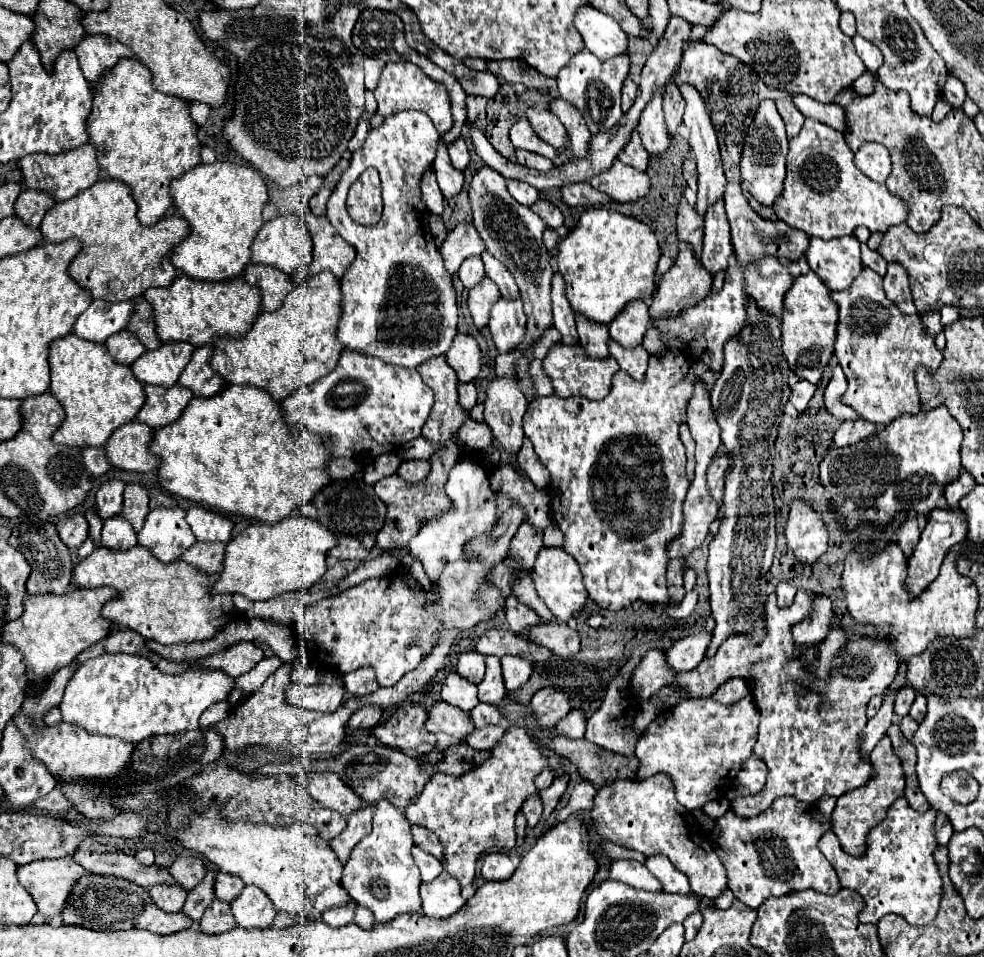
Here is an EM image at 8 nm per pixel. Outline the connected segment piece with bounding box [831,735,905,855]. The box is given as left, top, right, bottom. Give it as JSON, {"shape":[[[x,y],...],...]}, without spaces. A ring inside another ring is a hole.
{"shape":[[[885,735],[875,749],[871,751],[871,763],[875,767],[875,777],[863,785],[863,789],[853,789],[853,793],[845,793],[837,799],[837,807],[833,811],[833,833],[841,841],[841,849],[849,855],[861,855],[865,851],[865,839],[871,827],[879,825],[889,811],[891,803],[899,797],[903,797],[905,791],[905,775],[899,757],[895,757],[889,737]]]}

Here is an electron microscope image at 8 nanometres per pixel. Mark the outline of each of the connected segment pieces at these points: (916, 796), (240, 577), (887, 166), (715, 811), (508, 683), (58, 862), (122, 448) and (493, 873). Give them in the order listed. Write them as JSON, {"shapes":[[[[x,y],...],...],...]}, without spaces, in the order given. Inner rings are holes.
{"shapes":[[[[905,791],[905,797],[909,801],[909,805],[919,811],[919,813],[925,813],[925,807],[927,807],[927,799],[921,795],[921,791]]],[[[289,517],[289,519],[279,521],[277,525],[253,523],[243,533],[239,533],[235,539],[231,539],[231,543],[227,545],[225,569],[211,593],[239,593],[239,595],[249,597],[251,601],[267,601],[283,593],[311,589],[325,575],[327,551],[333,549],[335,545],[337,545],[335,535],[309,517]]],[[[863,143],[855,153],[855,165],[877,183],[885,183],[891,175],[891,155],[879,143]]],[[[719,799],[719,801],[711,801],[711,803],[707,803],[705,807],[703,807],[703,811],[705,811],[705,815],[709,815],[711,819],[719,819],[719,817],[723,817],[727,811],[729,811],[729,799]]],[[[505,655],[501,659],[501,665],[503,665],[503,681],[507,691],[515,691],[523,687],[529,681],[533,671],[529,661],[523,661],[521,657],[515,657],[515,655]]],[[[71,855],[61,859],[33,861],[17,869],[19,883],[31,893],[39,913],[45,917],[55,917],[61,913],[71,887],[81,875],[85,875],[85,871],[73,861]]],[[[131,421],[113,433],[105,451],[115,467],[133,473],[147,473],[159,467],[159,457],[149,451],[149,441],[153,441],[153,429],[139,421]]],[[[491,853],[485,857],[481,867],[481,877],[485,881],[505,881],[513,875],[515,865],[505,853]]]]}

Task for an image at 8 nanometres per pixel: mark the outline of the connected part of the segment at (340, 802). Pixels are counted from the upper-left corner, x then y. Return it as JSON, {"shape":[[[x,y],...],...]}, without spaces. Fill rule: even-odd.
{"shape":[[[307,773],[305,777],[309,779],[311,797],[327,809],[339,811],[341,815],[349,817],[351,813],[355,813],[355,809],[359,809],[359,805],[363,805],[363,799],[357,797],[353,789],[349,789],[337,777],[337,773]]]}

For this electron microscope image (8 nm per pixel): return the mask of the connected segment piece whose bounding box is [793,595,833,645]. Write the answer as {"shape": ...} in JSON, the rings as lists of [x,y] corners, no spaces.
{"shape":[[[817,595],[815,597],[815,607],[813,607],[813,617],[809,621],[803,621],[795,625],[795,641],[797,645],[811,645],[827,637],[829,633],[829,619],[831,619],[831,601],[829,597]]]}

